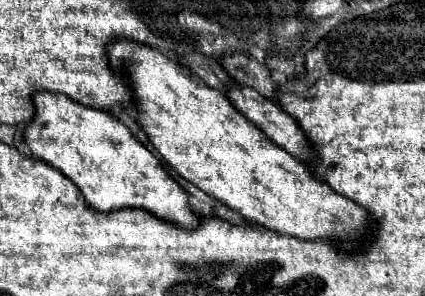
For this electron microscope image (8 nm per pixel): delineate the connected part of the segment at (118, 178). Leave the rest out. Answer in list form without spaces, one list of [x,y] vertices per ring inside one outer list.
[[[49,91],[37,93],[33,103],[37,109],[33,121],[43,125],[27,125],[27,147],[35,157],[41,157],[45,163],[69,177],[81,189],[91,207],[103,213],[137,207],[183,229],[195,229],[195,225],[199,225],[203,215],[193,211],[189,193],[163,169],[161,161],[109,111],[85,107],[63,93]]]

